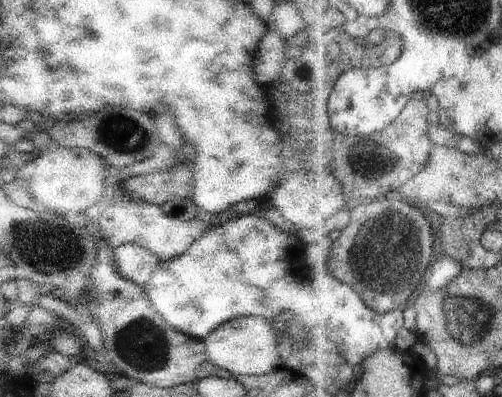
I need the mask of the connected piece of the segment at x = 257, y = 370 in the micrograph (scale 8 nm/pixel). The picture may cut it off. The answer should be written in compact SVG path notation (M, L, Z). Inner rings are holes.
M240 316L222 324L203 340L208 359L218 368L236 376L263 376L283 367L274 321L262 316Z

